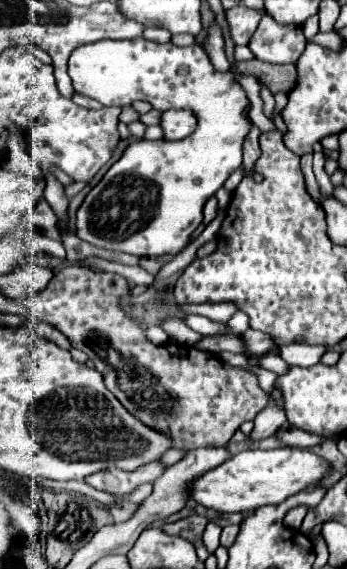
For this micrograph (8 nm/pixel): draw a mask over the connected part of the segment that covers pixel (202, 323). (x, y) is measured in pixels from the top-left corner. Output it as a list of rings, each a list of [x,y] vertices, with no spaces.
[[[188,315],[186,323],[188,323],[190,329],[200,333],[202,337],[214,337],[214,335],[226,335],[228,333],[226,323],[210,321],[208,317],[202,317],[202,315]]]

